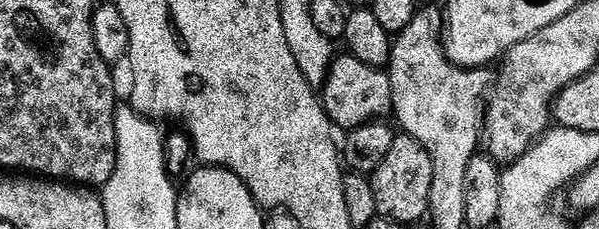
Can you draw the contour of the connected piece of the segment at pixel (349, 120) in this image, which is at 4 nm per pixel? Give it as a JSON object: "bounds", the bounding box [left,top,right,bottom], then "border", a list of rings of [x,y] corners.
{"bounds":[322,54,392,129],"border":[[[347,54],[337,55],[322,85],[322,103],[324,113],[337,129],[360,128],[392,112],[392,83],[385,69],[366,66],[366,62]]]}

